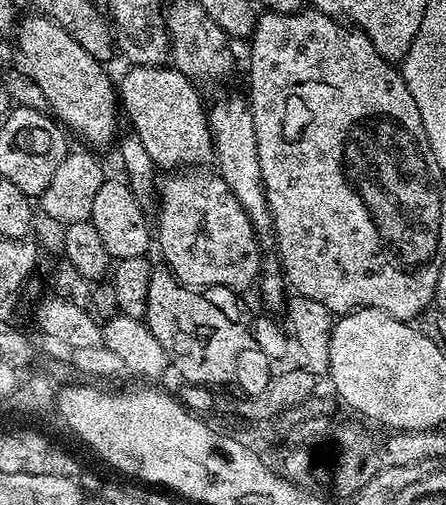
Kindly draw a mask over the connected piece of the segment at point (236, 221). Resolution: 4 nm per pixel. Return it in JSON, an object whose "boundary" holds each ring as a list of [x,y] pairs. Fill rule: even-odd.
{"boundary":[[[188,168],[183,172],[169,173],[168,179],[158,186],[158,206],[160,202],[160,227],[155,227],[154,238],[160,242],[160,254],[164,257],[163,265],[176,275],[176,279],[185,286],[207,288],[221,286],[237,292],[245,292],[257,285],[262,273],[260,267],[260,242],[252,221],[246,216],[242,204],[230,192],[226,180],[220,178],[215,169]]]}

